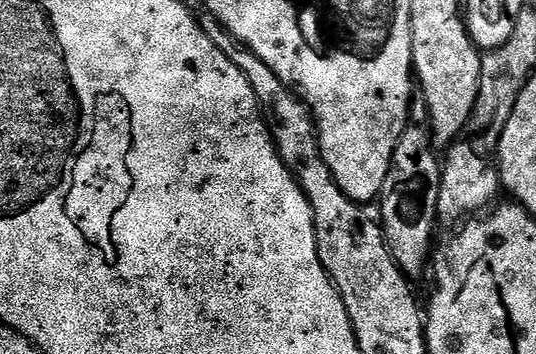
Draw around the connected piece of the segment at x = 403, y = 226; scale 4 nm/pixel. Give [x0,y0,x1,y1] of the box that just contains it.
[380,127,442,279]

